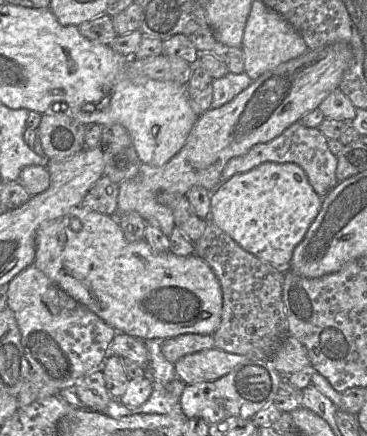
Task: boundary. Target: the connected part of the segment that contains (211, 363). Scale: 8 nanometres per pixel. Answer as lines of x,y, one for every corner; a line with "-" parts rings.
214,347
185,355
174,367
177,377
189,385
219,379
248,359

